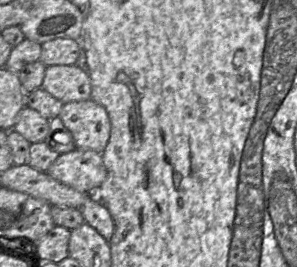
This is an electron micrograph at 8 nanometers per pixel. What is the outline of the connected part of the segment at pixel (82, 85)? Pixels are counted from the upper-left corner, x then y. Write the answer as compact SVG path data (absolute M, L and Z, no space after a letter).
M75 64L47 66L42 88L63 104L91 98L90 77Z

